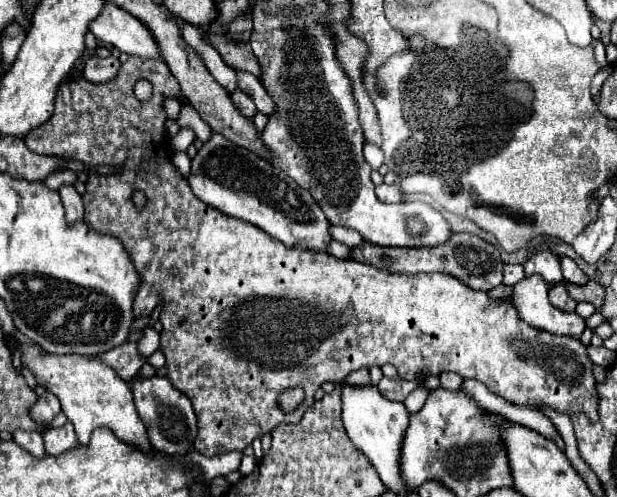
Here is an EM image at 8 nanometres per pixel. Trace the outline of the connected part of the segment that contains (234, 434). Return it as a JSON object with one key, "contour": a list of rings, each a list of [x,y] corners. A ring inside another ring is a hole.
{"contour":[[[130,56],[126,62],[121,64],[121,68],[116,76],[110,82],[105,84],[93,84],[85,80],[66,80],[60,85],[59,91],[55,99],[55,109],[53,116],[47,120],[47,124],[39,126],[37,130],[33,130],[31,136],[25,138],[27,146],[31,150],[35,150],[37,154],[61,154],[65,158],[73,158],[73,160],[81,160],[81,162],[89,162],[91,166],[97,166],[99,162],[105,164],[123,164],[125,168],[119,174],[113,176],[99,176],[95,172],[89,172],[89,182],[87,182],[87,192],[83,194],[83,204],[85,204],[85,220],[93,226],[93,230],[97,232],[109,232],[113,236],[117,236],[125,248],[129,250],[133,264],[137,266],[137,272],[143,278],[143,284],[137,292],[135,298],[135,314],[137,316],[147,316],[153,312],[153,308],[157,303],[162,303],[162,309],[159,315],[159,320],[162,323],[163,329],[161,331],[161,350],[167,354],[167,378],[171,380],[171,384],[181,390],[193,404],[193,410],[197,414],[197,442],[193,442],[195,450],[203,456],[215,456],[215,454],[225,454],[231,450],[243,452],[255,438],[261,438],[265,432],[271,432],[277,424],[281,422],[299,422],[305,414],[305,410],[313,404],[313,394],[315,390],[323,384],[323,382],[333,382],[333,384],[341,384],[345,380],[345,376],[357,368],[371,368],[371,366],[383,366],[383,364],[391,364],[397,368],[399,376],[405,380],[417,380],[417,374],[423,372],[425,376],[437,376],[441,372],[455,372],[463,378],[475,378],[479,382],[483,382],[491,392],[503,396],[509,402],[515,404],[523,404],[523,406],[531,406],[535,408],[537,402],[545,404],[545,406],[553,406],[555,410],[561,410],[561,414],[567,412],[585,412],[589,414],[591,420],[597,418],[597,390],[595,390],[595,378],[593,378],[593,362],[587,356],[587,348],[571,336],[557,336],[545,330],[537,330],[525,322],[521,322],[521,316],[517,314],[515,306],[511,302],[499,302],[499,300],[491,300],[487,292],[479,292],[479,290],[471,290],[469,286],[465,286],[461,280],[457,280],[451,274],[445,272],[433,272],[433,274],[393,274],[389,270],[377,270],[369,264],[361,264],[357,260],[341,260],[335,258],[331,254],[317,254],[317,250],[293,250],[289,246],[285,246],[283,242],[277,242],[273,236],[265,234],[261,228],[237,220],[233,216],[227,216],[219,210],[213,210],[213,206],[207,206],[205,202],[197,200],[189,188],[189,184],[185,182],[185,178],[175,170],[175,166],[169,160],[169,146],[167,146],[167,134],[165,134],[165,120],[167,114],[163,110],[163,102],[167,98],[173,96],[181,96],[181,88],[177,78],[171,74],[167,64],[162,57],[157,59],[143,60],[136,56]],[[137,80],[151,80],[153,86],[153,96],[145,102],[135,98],[133,86]],[[135,190],[143,190],[147,196],[145,208],[137,208],[131,200],[131,194]],[[289,388],[303,388],[305,390],[305,400],[303,404],[295,410],[295,412],[283,412],[277,406],[277,396],[283,390]]]}

